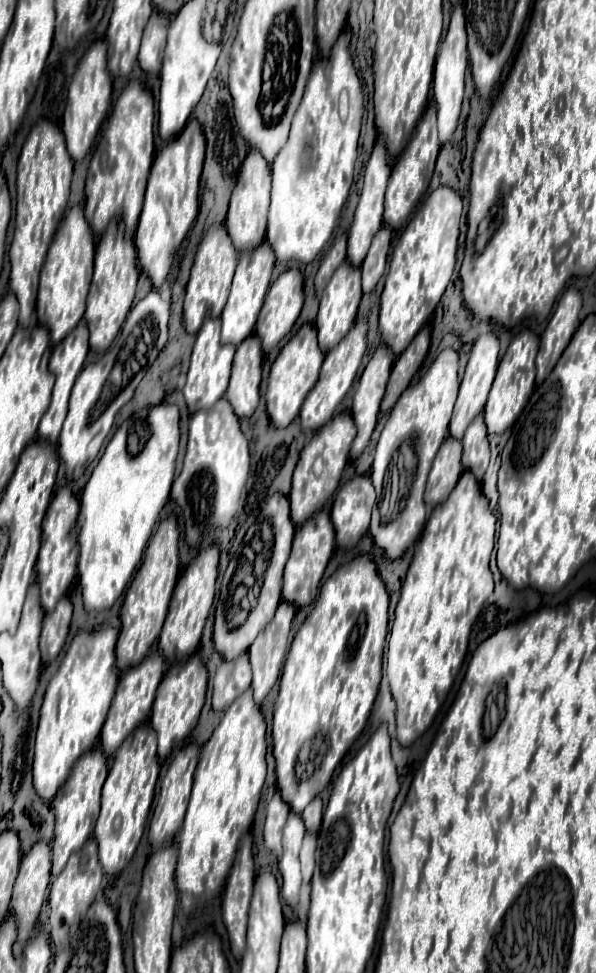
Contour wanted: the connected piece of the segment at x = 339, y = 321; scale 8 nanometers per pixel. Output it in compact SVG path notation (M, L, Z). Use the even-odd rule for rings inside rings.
M343 262L337 272L333 274L331 282L327 284L327 288L321 294L321 306L319 306L319 314L315 320L317 326L317 334L319 334L319 346L323 352L335 348L345 334L351 330L351 326L355 324L355 316L357 316L357 308L361 302L361 274L359 268L353 268L349 262Z

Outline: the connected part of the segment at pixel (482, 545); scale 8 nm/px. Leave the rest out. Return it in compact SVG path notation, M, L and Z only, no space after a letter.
M463 472L447 502L433 510L415 548L413 562L409 566L395 610L387 652L387 680L397 704L397 740L401 746L411 746L429 728L441 706L439 692L449 692L465 660L473 622L477 620L485 600L493 592L489 556L494 548L495 524L497 518L489 510L489 502L481 492L479 482L471 472Z

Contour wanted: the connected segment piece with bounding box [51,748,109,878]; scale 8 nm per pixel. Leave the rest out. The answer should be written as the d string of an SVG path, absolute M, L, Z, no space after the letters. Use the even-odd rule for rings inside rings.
M99 748L83 754L79 762L73 766L71 776L67 778L67 782L61 786L55 800L51 802L53 812L55 812L55 840L53 840L53 868L51 868L53 878L61 874L63 866L67 864L67 858L75 850L81 850L83 844L91 838L95 822L99 818L101 788L107 778L107 772L109 772L109 764L107 764L105 754Z

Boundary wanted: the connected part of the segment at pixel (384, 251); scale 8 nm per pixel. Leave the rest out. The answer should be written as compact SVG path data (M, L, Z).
M385 224L373 238L373 244L367 252L365 262L361 264L361 272L363 272L363 292L371 294L377 286L377 282L381 280L385 266L387 266L387 254L389 254L389 246L391 246L391 228Z

